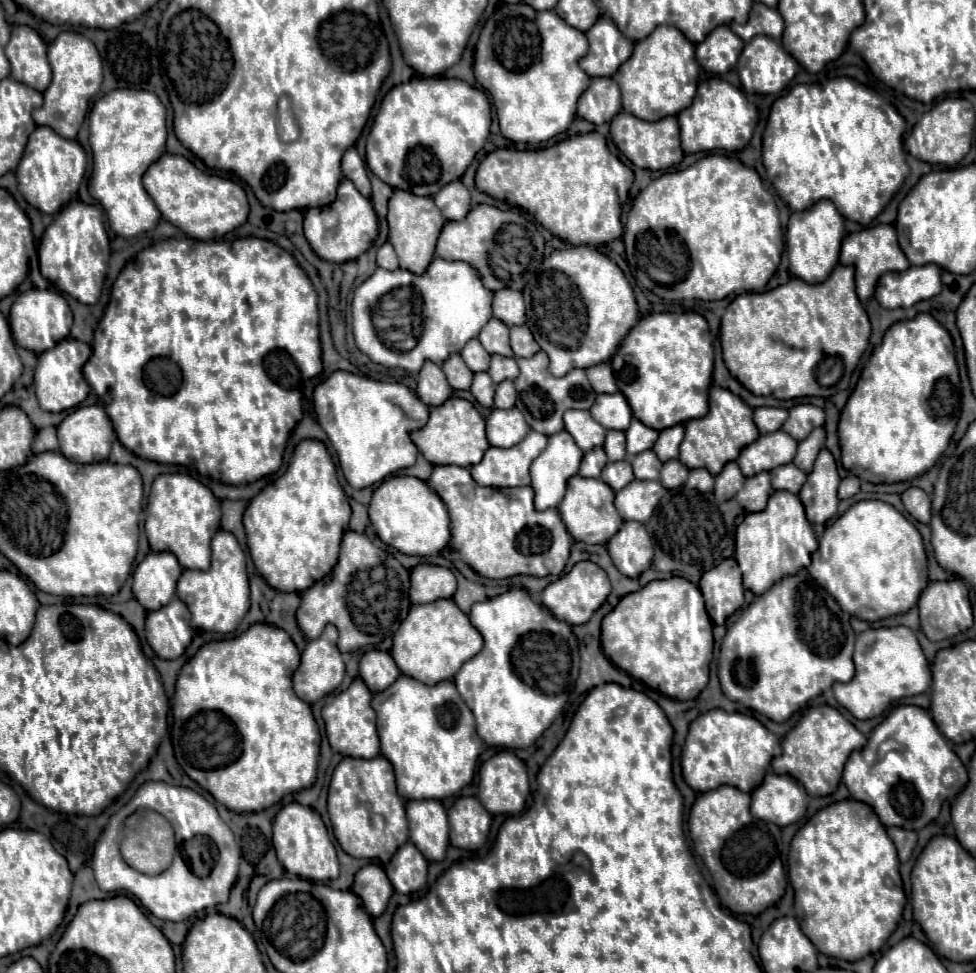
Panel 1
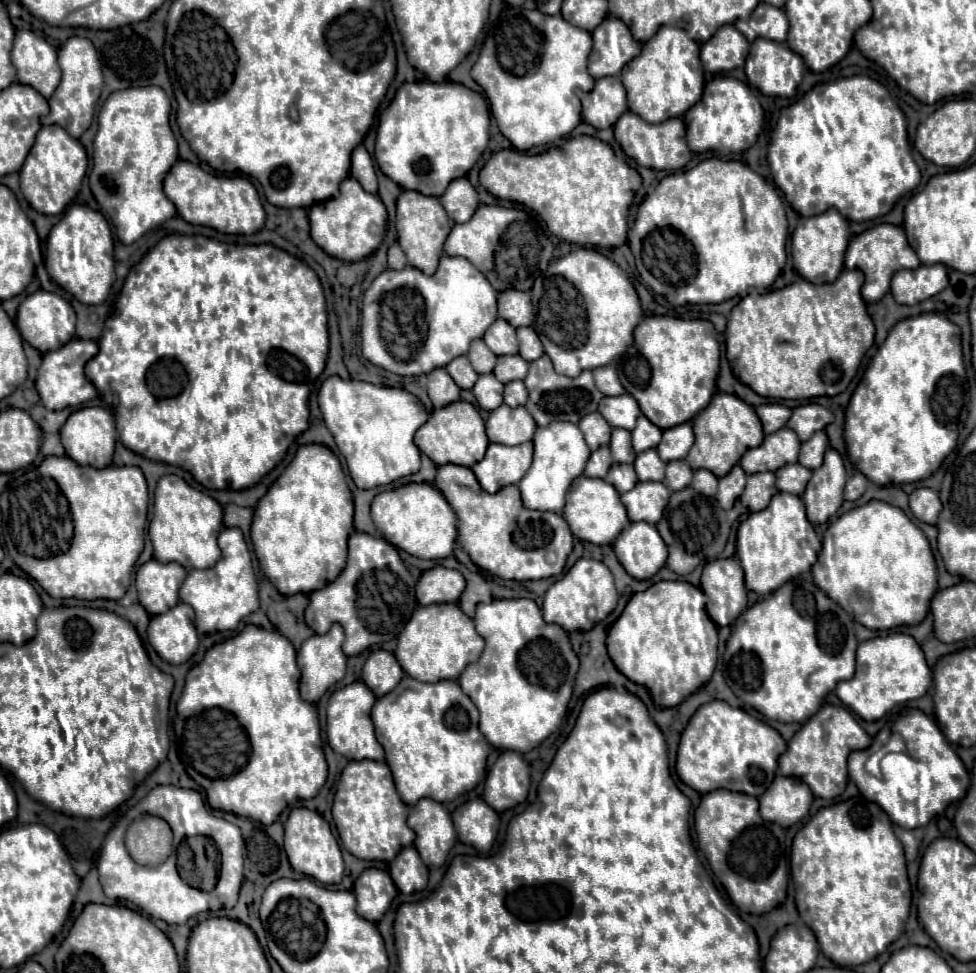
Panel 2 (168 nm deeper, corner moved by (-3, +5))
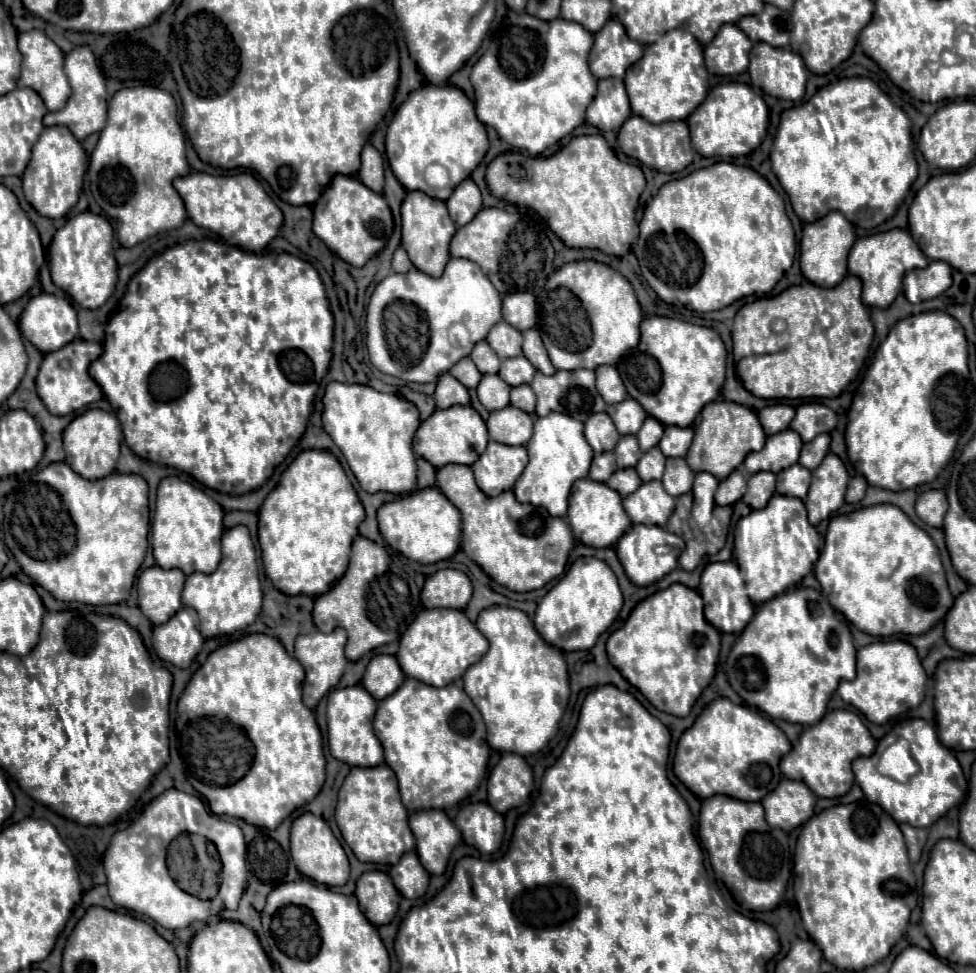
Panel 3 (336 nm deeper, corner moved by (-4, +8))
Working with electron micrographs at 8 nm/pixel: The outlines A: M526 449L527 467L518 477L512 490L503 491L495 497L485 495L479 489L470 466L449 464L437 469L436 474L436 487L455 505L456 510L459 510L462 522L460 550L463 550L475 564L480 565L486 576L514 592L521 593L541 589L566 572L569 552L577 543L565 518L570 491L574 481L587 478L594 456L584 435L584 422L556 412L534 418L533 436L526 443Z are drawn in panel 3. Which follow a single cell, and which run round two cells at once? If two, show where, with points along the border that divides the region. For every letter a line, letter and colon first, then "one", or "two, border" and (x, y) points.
A: two, border (512, 490), (514, 496), (520, 502), (546, 509), (552, 515), (564, 517)

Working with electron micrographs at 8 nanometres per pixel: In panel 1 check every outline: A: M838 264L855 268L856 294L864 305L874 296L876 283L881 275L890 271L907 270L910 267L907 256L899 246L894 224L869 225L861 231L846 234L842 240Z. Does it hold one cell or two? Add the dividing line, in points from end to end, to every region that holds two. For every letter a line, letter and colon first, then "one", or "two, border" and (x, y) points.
A: one

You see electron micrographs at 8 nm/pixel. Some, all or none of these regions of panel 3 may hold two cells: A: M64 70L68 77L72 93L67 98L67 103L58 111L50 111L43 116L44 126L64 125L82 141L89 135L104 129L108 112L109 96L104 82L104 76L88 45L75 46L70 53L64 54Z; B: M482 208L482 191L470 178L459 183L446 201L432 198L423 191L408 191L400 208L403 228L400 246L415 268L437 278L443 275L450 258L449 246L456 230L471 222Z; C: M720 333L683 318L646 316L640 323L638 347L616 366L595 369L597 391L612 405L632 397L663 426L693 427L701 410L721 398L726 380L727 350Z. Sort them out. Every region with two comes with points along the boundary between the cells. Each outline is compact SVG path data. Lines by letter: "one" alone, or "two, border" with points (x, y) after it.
A: one
B: two, border (444, 201), (448, 215), (458, 226)
C: two, border (616, 366), (622, 381), (628, 395)

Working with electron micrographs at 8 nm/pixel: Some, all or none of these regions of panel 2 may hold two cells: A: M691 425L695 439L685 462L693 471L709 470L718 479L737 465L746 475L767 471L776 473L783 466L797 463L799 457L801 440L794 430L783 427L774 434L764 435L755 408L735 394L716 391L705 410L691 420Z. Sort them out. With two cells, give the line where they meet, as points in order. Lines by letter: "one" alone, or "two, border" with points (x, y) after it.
A: two, border (765, 435), (758, 445), (750, 447), (741, 456), (739, 464)

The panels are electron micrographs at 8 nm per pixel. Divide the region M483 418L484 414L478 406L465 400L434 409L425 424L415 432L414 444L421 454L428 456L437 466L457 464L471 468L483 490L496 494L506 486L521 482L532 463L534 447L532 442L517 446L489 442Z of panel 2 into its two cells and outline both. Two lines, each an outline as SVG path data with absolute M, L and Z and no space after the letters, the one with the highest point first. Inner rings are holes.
M460 400L448 406L434 409L429 413L428 420L415 432L414 444L421 454L428 456L437 466L457 464L471 468L484 459L486 450L491 442L485 428L484 414L478 406Z
M532 442L517 446L490 443L483 460L471 466L478 483L489 494L510 485L517 485L530 468L534 447Z

